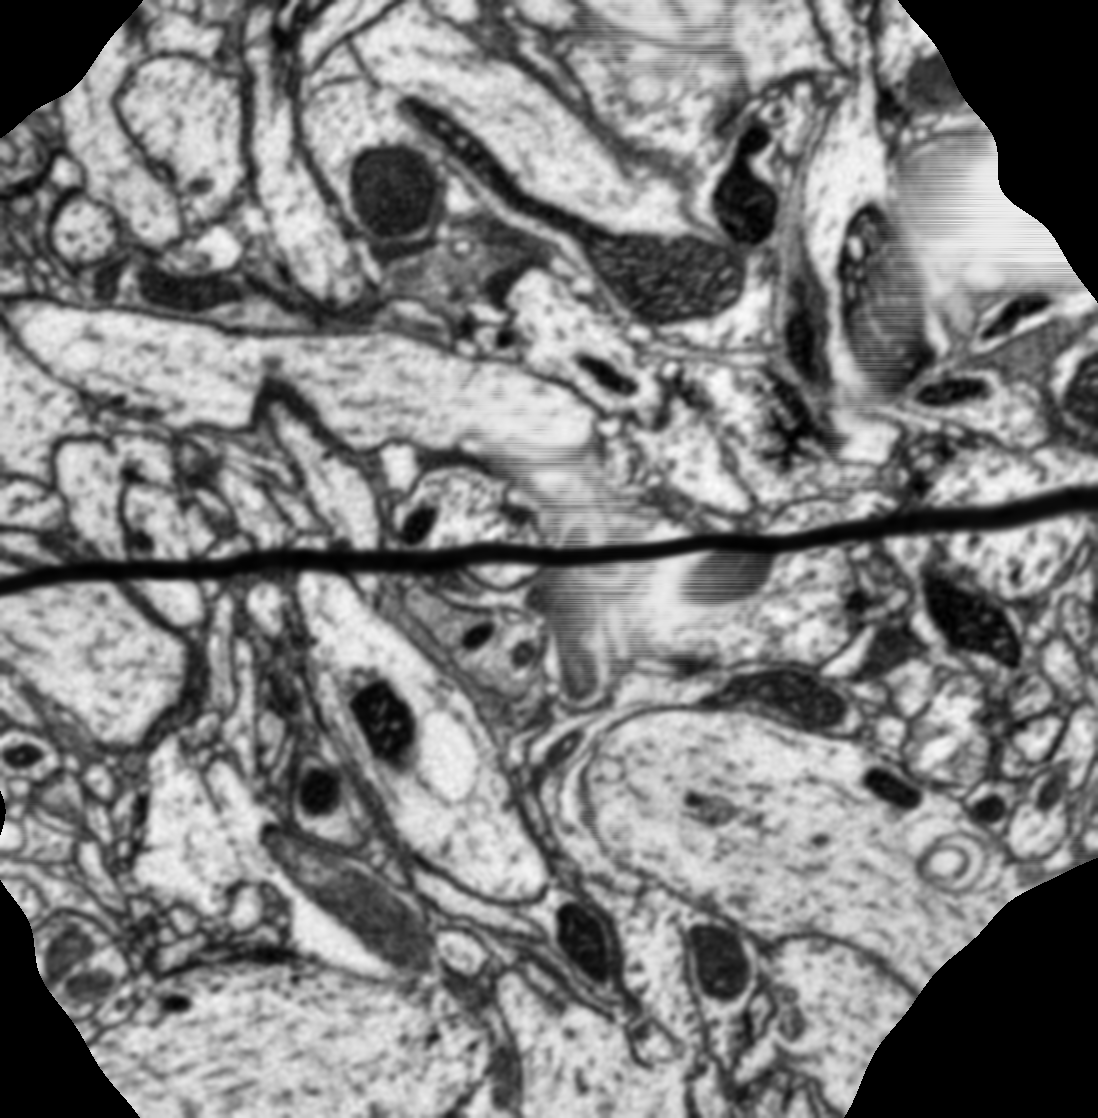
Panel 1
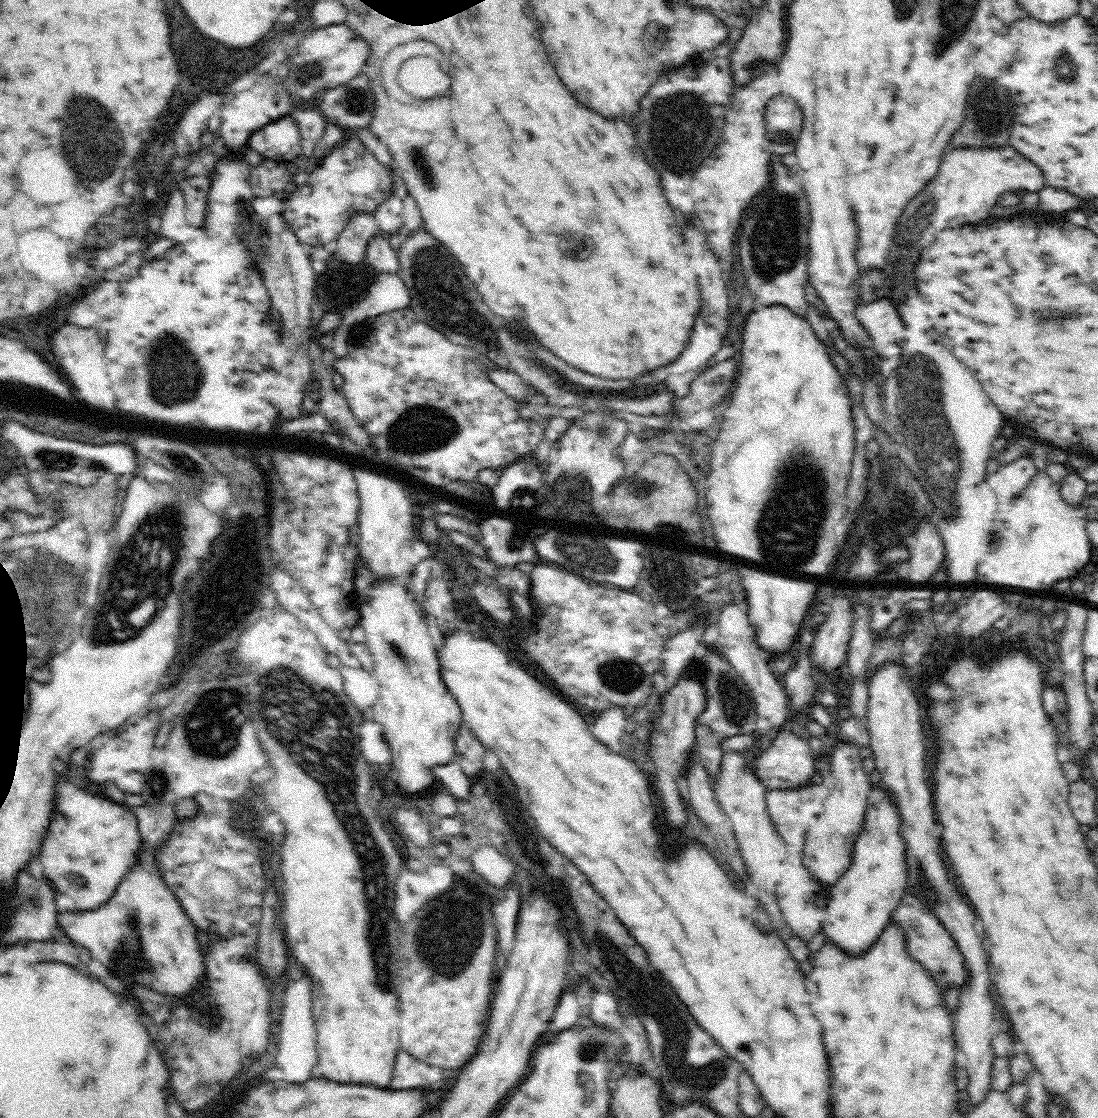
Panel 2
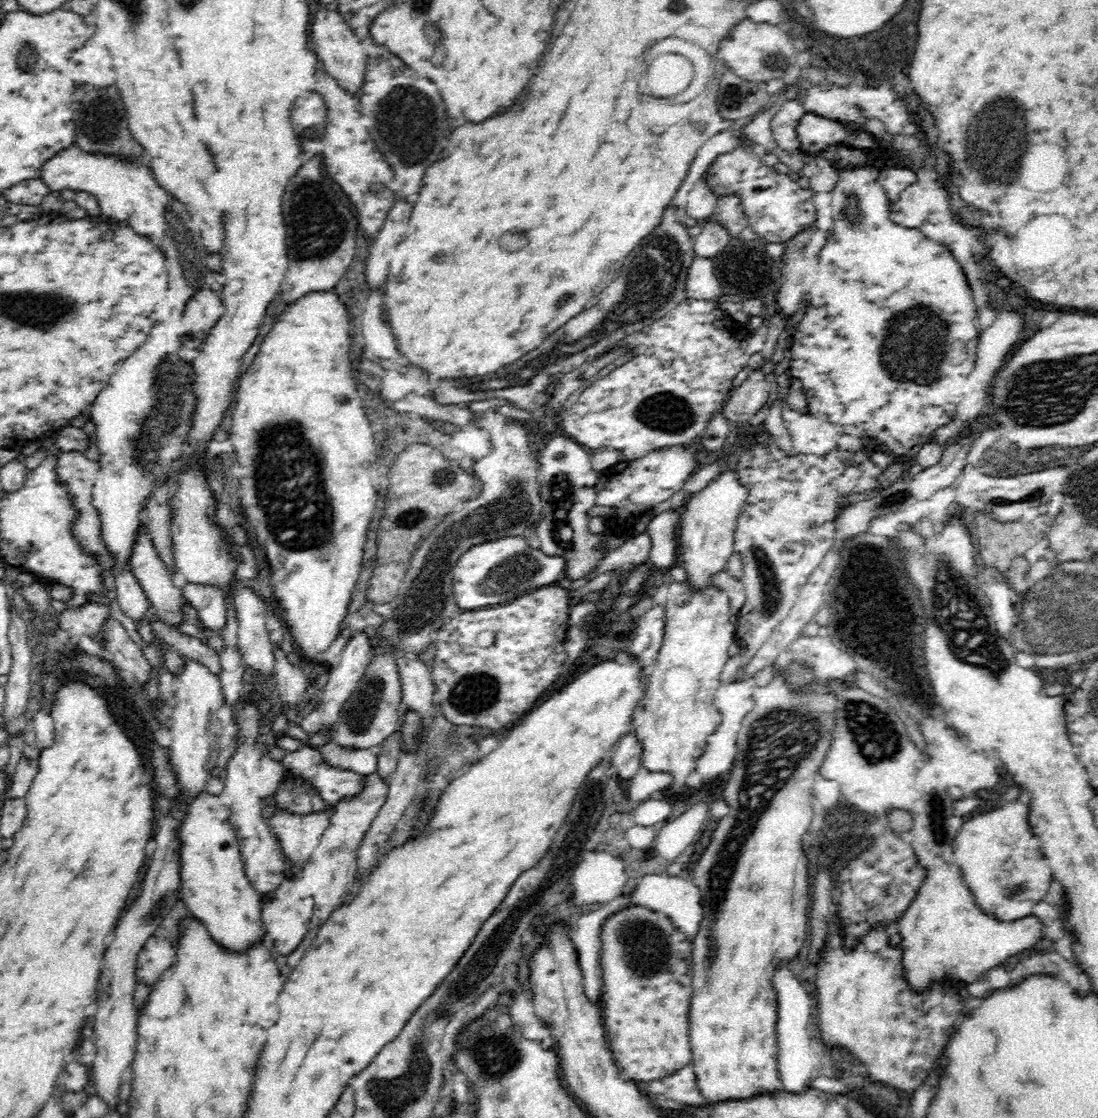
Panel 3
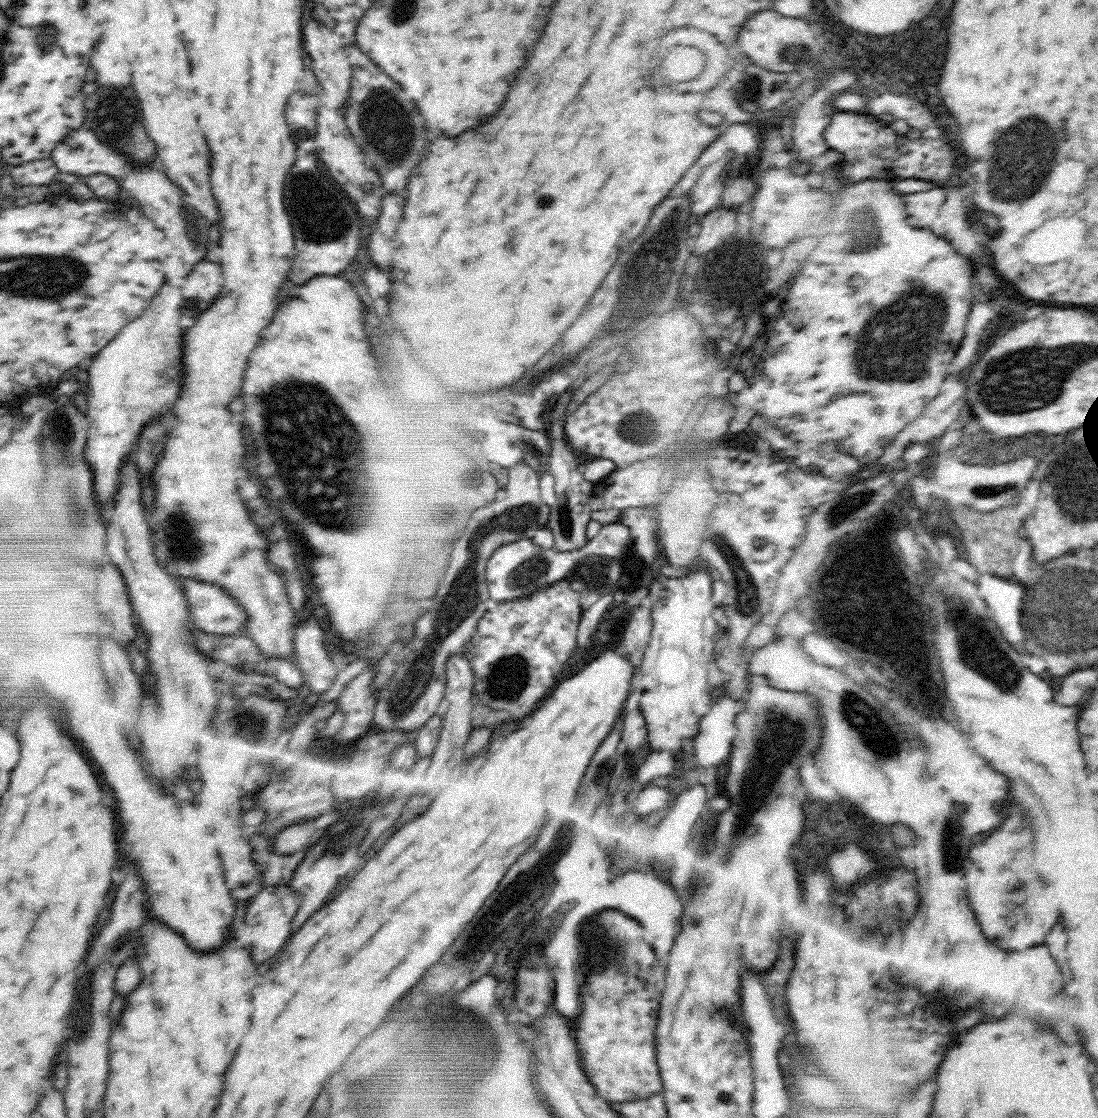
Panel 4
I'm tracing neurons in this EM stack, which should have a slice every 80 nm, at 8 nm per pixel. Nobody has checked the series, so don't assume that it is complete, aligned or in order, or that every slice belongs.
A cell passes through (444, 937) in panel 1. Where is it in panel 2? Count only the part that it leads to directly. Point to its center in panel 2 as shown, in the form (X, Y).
(881, 319)

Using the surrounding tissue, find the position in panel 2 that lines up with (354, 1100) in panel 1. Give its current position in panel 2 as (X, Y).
(1047, 279)

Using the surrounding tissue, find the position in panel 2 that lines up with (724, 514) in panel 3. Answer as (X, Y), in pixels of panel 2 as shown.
(377, 492)

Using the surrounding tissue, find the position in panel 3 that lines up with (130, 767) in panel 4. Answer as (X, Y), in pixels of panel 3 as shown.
(156, 758)

